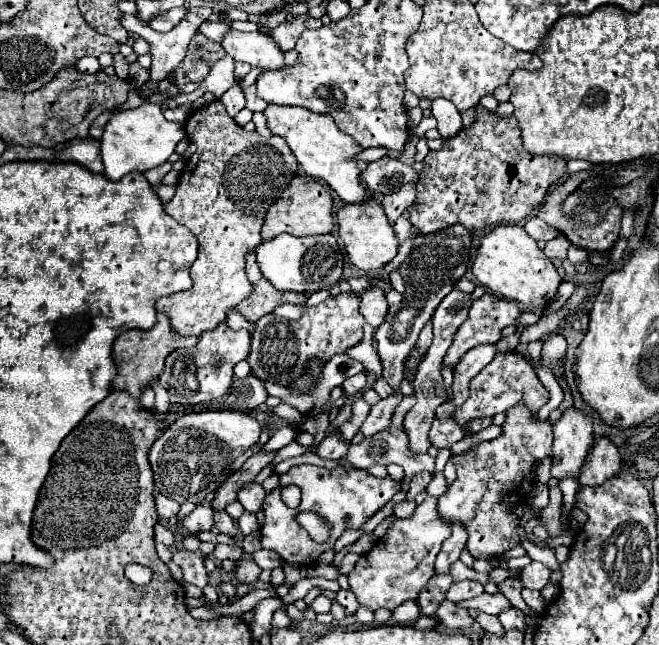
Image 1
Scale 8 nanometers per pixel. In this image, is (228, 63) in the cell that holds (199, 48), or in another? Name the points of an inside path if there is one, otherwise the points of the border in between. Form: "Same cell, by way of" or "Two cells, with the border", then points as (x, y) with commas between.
Two cells, with the border (179, 87), (190, 82), (203, 82), (204, 78), (210, 73), (212, 66), (218, 60), (224, 58), (225, 55)

